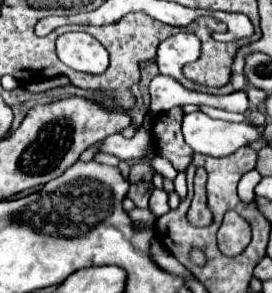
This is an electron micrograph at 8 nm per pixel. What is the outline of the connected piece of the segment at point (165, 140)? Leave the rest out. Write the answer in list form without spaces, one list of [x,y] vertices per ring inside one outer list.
[[[175,107],[169,109],[163,115],[157,115],[153,119],[153,145],[157,147],[157,153],[171,161],[171,165],[177,171],[185,171],[187,165],[191,165],[193,149],[183,141],[181,133],[181,121],[183,121],[183,109]]]

